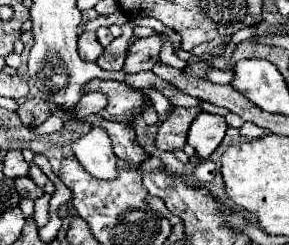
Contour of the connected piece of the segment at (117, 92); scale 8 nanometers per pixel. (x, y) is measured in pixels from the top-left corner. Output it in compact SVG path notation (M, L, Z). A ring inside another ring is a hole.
M93 80L93 84L89 84L89 88L85 88L87 92L105 92L105 96L109 98L109 104L105 106L105 112L109 114L127 114L133 108L143 106L143 94L139 94L135 88L123 84L123 82L115 82L115 80Z

